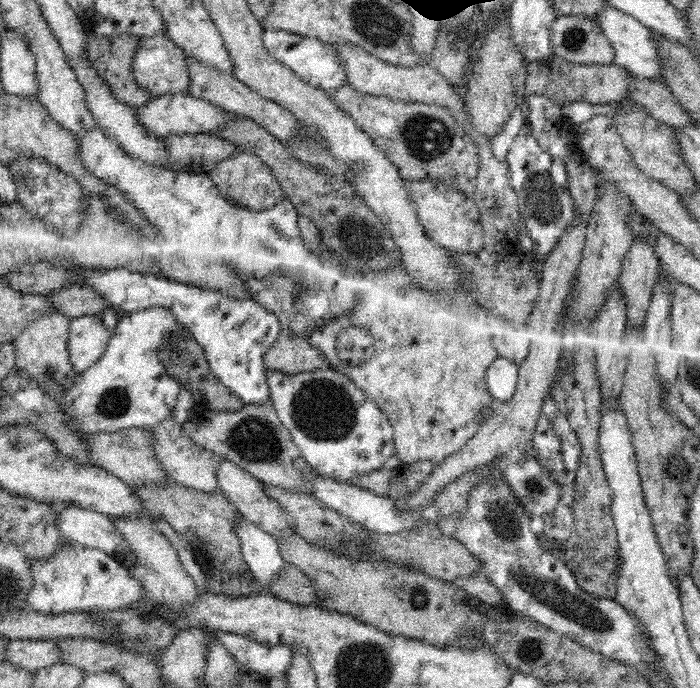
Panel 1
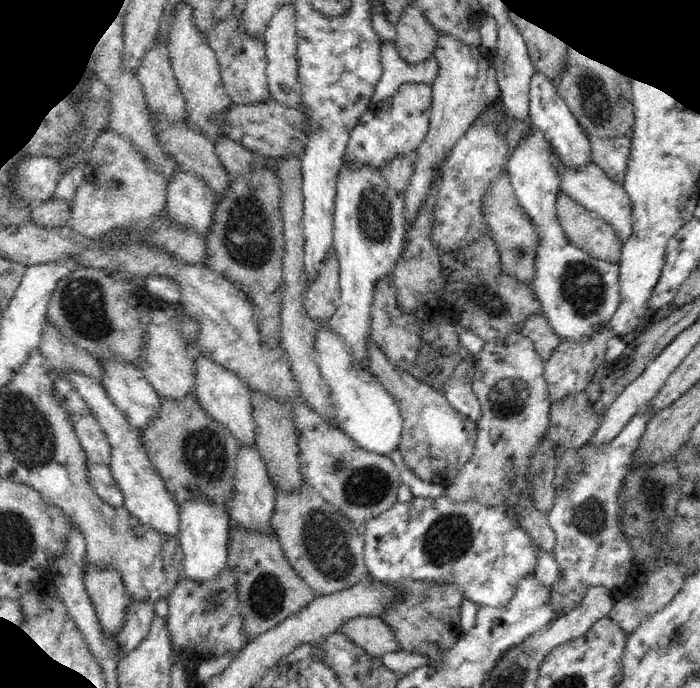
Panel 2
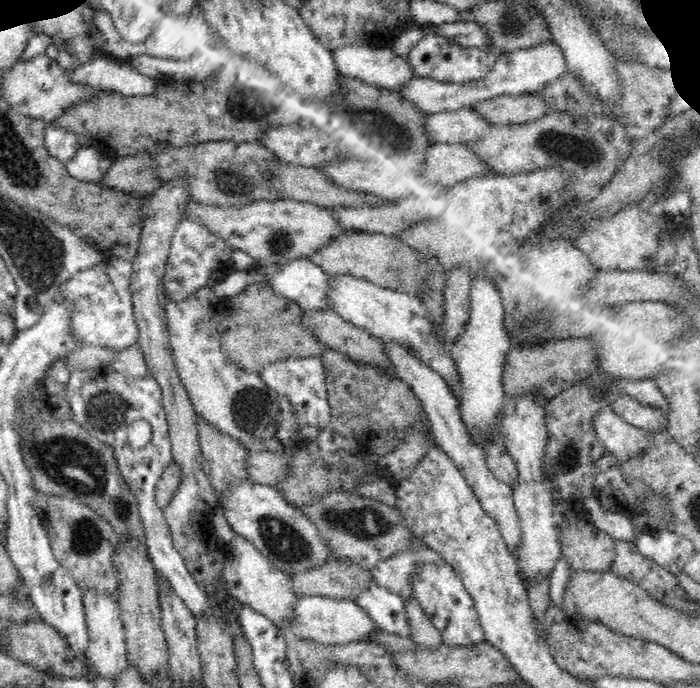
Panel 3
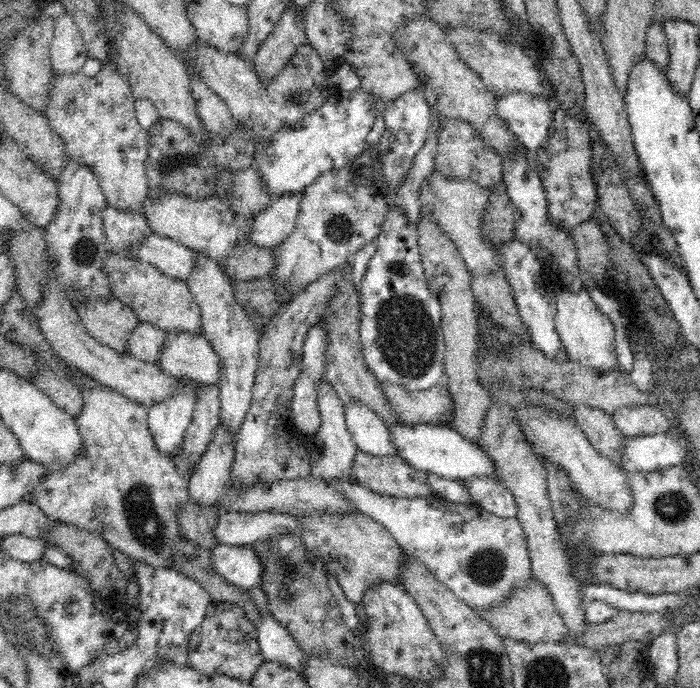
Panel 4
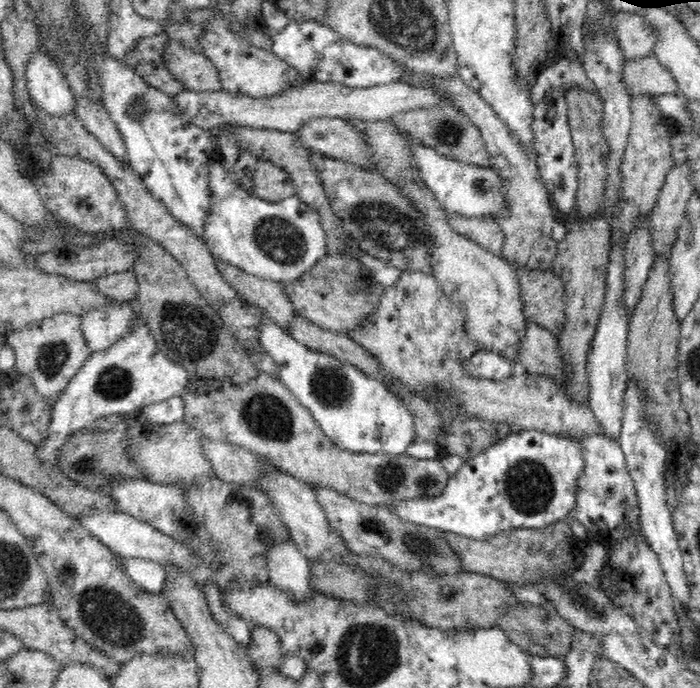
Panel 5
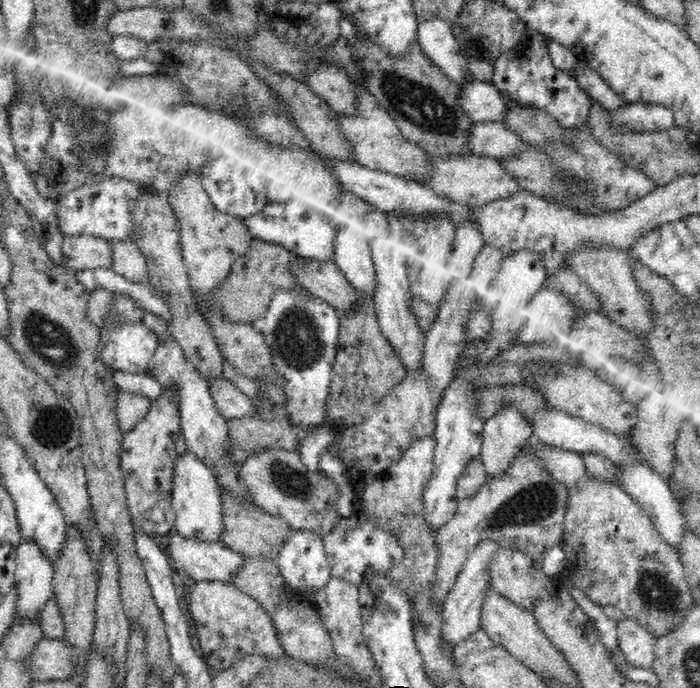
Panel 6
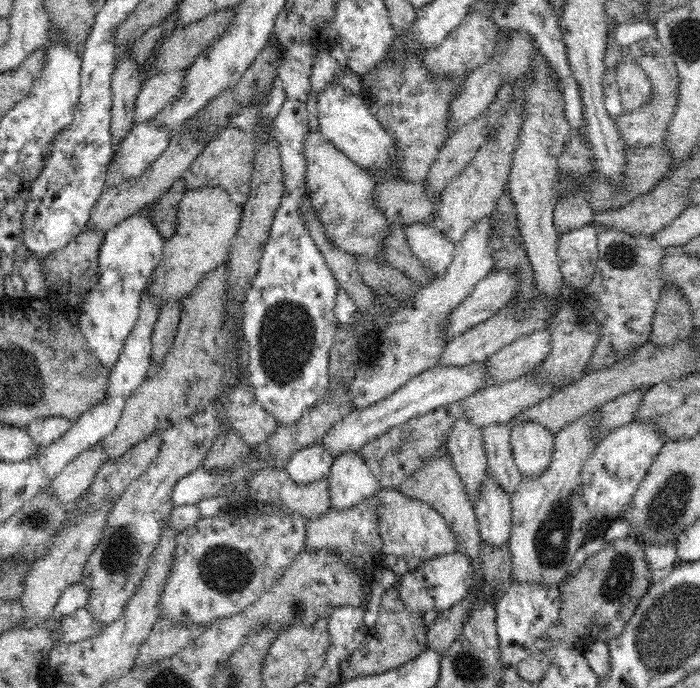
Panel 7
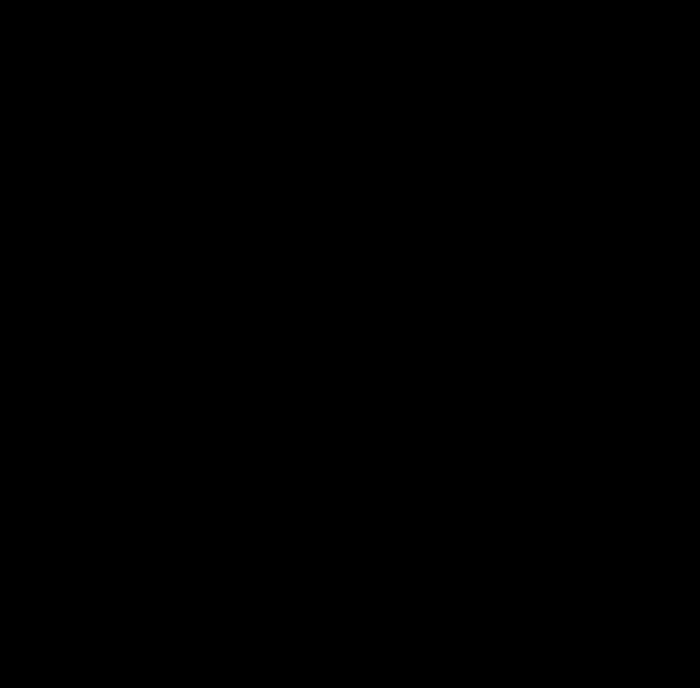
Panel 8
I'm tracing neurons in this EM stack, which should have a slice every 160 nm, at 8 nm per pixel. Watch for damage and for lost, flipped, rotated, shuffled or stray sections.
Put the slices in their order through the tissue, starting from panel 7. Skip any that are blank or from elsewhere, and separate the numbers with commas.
7, 4, 6, 3, 2, 5, 1

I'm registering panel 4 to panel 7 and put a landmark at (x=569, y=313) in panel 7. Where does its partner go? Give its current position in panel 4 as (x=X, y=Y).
(x=131, y=313)

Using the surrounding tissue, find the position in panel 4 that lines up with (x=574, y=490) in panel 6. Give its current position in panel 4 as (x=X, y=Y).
(x=133, y=181)

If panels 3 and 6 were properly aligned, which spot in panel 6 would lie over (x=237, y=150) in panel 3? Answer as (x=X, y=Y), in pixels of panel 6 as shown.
(x=303, y=102)

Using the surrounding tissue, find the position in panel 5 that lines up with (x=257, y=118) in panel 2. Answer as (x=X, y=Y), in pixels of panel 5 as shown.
(x=142, y=245)

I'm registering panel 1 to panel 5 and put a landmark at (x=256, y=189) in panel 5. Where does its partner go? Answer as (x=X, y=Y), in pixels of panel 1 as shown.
(x=239, y=202)

